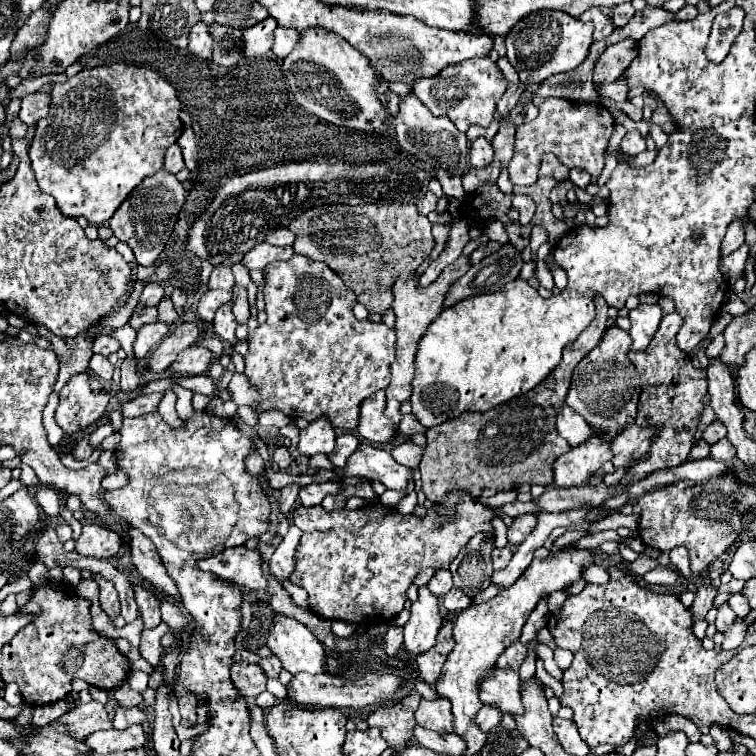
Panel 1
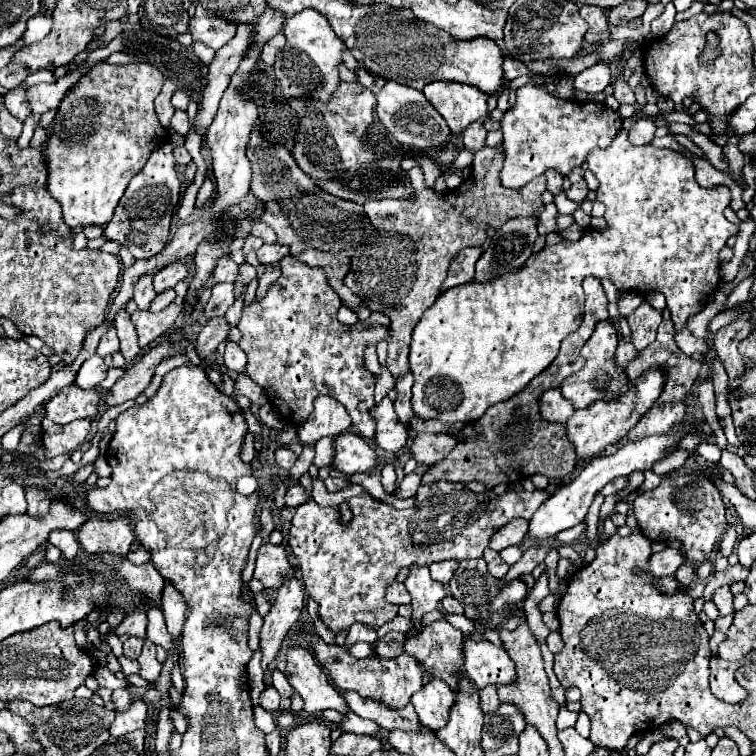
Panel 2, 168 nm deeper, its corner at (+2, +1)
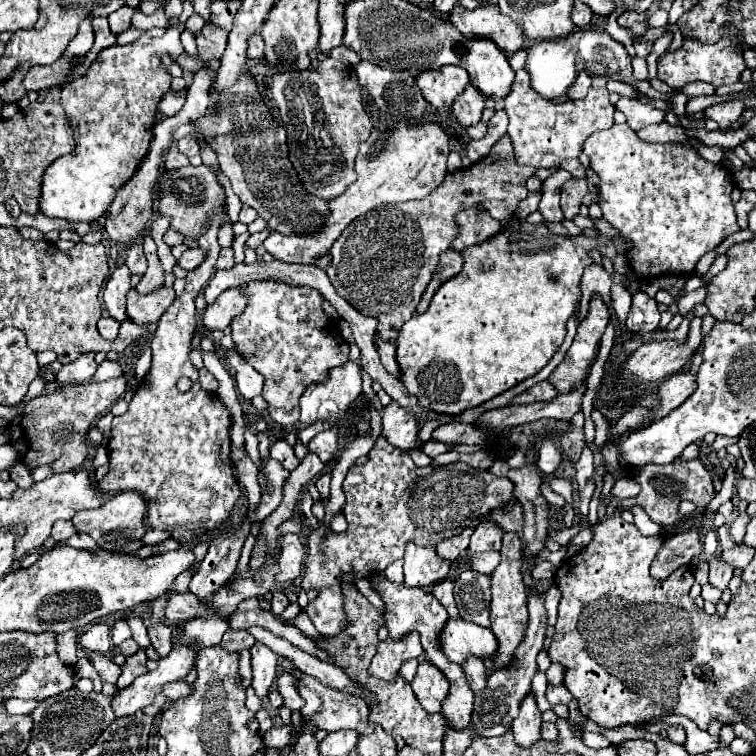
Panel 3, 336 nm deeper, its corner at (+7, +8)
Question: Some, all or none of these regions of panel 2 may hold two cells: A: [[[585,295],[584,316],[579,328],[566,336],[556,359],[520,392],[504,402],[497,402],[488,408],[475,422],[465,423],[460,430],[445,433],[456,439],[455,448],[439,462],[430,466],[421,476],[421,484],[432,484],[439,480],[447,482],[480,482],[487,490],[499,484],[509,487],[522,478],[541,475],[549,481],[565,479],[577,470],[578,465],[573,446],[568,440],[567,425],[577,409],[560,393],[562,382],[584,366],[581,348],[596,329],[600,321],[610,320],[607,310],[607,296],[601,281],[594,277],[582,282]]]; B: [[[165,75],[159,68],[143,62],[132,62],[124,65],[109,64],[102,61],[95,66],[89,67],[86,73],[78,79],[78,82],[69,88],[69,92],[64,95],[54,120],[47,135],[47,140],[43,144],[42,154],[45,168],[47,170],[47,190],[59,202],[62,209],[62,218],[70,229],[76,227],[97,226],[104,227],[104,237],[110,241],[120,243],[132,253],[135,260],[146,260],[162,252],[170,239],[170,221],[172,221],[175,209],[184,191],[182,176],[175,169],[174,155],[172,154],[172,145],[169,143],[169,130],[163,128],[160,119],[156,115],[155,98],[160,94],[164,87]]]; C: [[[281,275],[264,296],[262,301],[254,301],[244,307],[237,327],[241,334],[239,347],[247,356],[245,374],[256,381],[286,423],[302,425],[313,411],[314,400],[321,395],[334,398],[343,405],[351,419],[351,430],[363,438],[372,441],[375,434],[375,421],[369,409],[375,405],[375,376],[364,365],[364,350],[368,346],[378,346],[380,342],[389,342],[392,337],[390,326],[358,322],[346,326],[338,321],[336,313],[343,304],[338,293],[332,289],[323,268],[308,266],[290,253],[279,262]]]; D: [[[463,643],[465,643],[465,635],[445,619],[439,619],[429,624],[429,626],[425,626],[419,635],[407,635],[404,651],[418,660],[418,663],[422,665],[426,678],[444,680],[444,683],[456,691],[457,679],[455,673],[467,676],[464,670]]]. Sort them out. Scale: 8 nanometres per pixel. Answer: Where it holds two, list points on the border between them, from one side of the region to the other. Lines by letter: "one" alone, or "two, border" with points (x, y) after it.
A: two, border (558, 388), (548, 389), (539, 398), (538, 406), (544, 418), (565, 426)
B: two, border (167, 142), (161, 144), (132, 177), (115, 206), (111, 218), (104, 227)
C: one
D: one

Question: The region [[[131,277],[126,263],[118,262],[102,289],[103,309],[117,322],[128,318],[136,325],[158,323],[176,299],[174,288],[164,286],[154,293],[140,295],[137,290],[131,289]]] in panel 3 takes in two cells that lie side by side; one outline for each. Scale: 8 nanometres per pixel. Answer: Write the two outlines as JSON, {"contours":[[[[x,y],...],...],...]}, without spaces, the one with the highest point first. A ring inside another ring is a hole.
{"contours":[[[[118,262],[102,289],[102,304],[109,316],[117,322],[126,321],[126,295],[131,289],[131,271],[126,263]]],[[[161,287],[151,294],[140,295],[137,290],[130,289],[126,295],[126,313],[128,319],[136,325],[158,323],[167,308],[174,303],[176,294],[173,287]]]]}

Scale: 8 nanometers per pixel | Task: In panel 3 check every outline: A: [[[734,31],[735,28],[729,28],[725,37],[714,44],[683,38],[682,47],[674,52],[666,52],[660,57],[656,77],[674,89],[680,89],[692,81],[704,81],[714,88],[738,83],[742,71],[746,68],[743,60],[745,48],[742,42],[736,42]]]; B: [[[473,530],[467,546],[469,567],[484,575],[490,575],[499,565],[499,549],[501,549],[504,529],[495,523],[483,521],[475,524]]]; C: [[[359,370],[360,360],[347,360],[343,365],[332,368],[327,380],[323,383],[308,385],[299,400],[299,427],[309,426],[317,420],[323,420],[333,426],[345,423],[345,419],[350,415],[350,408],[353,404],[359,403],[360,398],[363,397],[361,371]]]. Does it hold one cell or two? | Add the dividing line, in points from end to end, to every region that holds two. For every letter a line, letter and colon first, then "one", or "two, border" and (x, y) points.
A: one
B: two, border (498, 550), (484, 550), (469, 555)
C: one

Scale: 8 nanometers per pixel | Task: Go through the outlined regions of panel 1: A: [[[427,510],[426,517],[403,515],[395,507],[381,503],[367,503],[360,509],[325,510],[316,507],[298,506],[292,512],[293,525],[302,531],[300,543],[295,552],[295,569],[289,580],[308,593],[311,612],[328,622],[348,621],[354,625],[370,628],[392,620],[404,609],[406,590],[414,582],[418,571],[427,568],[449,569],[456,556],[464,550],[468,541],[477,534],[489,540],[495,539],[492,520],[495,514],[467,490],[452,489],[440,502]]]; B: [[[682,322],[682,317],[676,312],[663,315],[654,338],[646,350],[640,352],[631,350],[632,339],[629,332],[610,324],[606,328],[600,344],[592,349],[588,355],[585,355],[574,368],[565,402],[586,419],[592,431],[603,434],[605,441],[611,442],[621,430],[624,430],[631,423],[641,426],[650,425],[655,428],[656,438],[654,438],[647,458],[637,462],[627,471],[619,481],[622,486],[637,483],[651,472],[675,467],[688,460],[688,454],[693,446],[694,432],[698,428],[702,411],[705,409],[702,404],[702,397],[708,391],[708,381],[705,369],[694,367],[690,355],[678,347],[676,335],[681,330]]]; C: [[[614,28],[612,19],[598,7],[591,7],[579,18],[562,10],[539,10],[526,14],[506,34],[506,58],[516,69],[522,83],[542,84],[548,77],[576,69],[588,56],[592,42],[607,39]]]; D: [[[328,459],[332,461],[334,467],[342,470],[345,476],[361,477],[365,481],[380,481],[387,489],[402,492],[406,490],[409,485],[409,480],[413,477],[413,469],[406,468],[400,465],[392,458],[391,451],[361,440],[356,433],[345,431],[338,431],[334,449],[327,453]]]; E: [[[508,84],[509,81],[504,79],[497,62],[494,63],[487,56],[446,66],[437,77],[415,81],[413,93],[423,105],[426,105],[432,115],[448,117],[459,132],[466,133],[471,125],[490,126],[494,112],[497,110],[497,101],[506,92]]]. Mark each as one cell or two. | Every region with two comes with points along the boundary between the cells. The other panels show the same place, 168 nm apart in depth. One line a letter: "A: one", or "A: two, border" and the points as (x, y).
A: one
B: two, border (630, 349), (626, 353), (627, 359), (634, 367), (639, 377), (640, 385), (635, 422)
C: two, border (579, 17), (581, 20), (590, 21), (593, 24), (591, 35), (593, 41)
D: two, border (361, 440), (347, 458), (343, 470)
E: one

